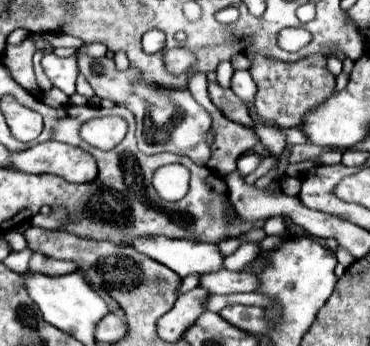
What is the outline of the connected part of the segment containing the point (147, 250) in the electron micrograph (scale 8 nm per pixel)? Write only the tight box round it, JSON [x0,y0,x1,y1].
[133,238,225,278]

